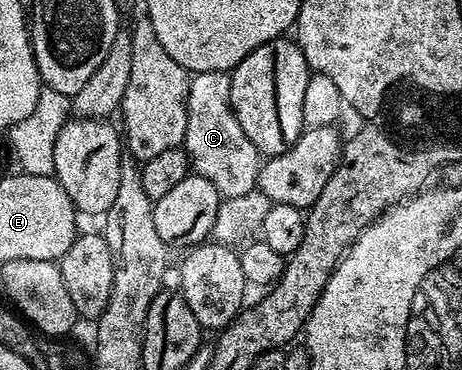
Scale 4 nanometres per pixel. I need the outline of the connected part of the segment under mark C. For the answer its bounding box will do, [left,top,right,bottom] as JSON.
[183,71,263,196]

